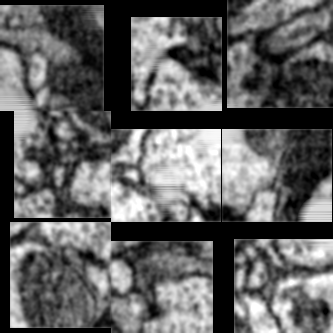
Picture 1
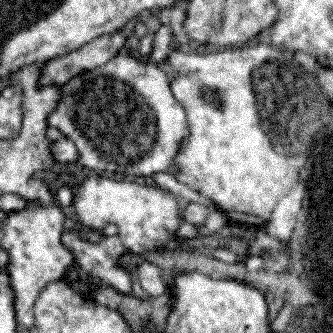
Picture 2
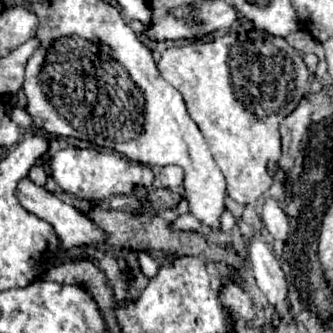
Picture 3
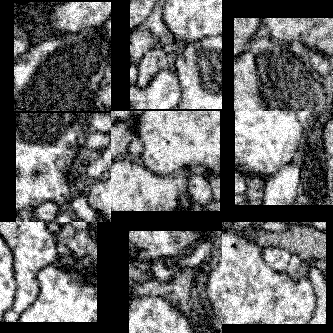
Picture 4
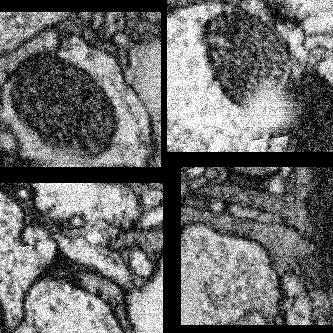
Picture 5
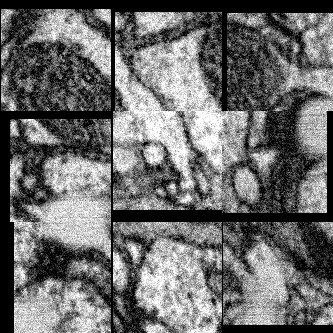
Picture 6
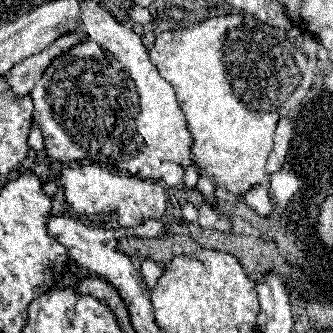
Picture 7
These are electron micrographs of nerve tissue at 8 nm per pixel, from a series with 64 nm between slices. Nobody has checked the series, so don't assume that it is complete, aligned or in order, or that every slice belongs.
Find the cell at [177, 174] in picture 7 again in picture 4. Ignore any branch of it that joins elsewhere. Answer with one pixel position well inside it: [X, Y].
[199, 189]

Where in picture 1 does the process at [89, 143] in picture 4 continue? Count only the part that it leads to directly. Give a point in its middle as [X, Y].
[62, 131]

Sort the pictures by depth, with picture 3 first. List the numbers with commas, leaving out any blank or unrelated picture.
3, 6, 7, 5, 2, 1, 4

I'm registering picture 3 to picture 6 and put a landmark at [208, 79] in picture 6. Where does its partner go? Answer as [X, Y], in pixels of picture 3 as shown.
[235, 81]

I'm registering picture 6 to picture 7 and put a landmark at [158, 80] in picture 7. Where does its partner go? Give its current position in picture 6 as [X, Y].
[142, 87]

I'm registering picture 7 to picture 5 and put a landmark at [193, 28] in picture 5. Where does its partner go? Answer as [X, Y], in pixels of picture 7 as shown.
[212, 34]

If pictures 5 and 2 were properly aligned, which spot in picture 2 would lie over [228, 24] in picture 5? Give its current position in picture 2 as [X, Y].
[271, 73]

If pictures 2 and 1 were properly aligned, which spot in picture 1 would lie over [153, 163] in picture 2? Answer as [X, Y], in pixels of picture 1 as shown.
[128, 163]

